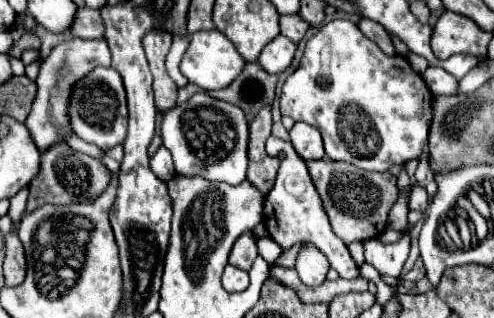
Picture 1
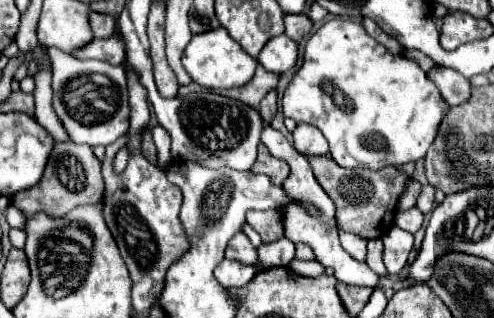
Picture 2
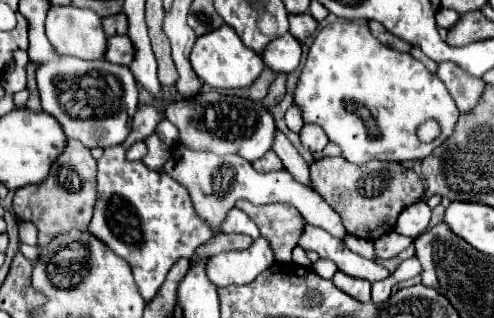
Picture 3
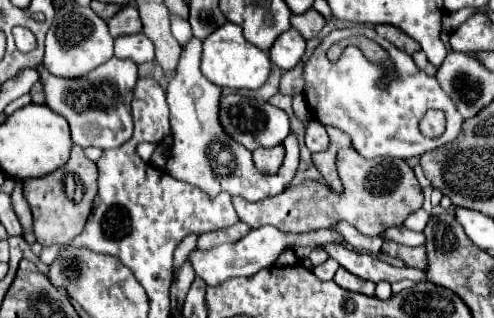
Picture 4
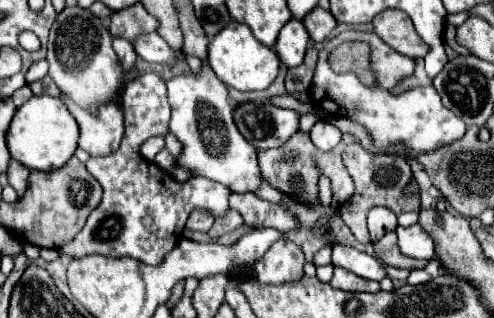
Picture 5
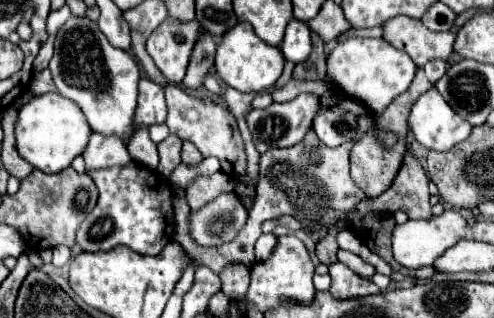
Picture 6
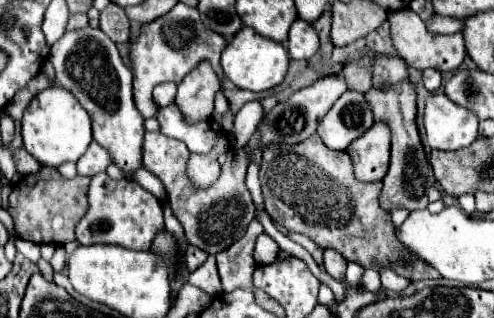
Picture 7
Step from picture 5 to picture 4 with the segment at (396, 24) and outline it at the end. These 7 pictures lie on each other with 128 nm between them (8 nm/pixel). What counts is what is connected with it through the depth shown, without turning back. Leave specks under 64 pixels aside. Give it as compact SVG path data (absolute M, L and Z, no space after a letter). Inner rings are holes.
M378 24L374 26L374 30L382 36L382 38L388 38L398 50L406 52L406 54L414 54L420 50L420 44L416 40L412 40L408 34L404 34L400 28L396 26L390 26L390 24Z

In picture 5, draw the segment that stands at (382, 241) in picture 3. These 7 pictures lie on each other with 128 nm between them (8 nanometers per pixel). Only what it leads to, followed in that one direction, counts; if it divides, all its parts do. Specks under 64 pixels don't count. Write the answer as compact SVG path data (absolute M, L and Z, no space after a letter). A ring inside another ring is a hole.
M420 224L402 228L396 228L398 234L398 248L408 258L418 260L430 260L434 256L434 240L420 228Z

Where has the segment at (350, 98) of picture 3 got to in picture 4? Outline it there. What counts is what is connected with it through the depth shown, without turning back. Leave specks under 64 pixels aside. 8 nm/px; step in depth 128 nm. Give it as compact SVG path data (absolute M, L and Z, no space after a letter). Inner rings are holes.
M354 26L354 28L330 32L314 50L312 58L306 62L304 80L306 80L304 98L314 118L318 118L324 126L336 126L342 132L346 132L352 138L354 148L364 158L378 158L378 156L402 158L402 160L408 160L414 156L418 158L428 150L434 150L452 142L462 130L464 118L460 116L460 112L456 112L456 106L452 106L452 100L444 96L444 90L440 88L440 84L436 84L436 78L420 72L412 56L394 48L388 40L378 36L374 28L368 28L368 26ZM354 34L368 36L390 54L398 76L392 82L388 82L384 90L376 86L376 82L384 78L384 70L378 64L368 62L356 46L348 46L336 64L332 64L326 58L326 50L334 42L342 38L350 38ZM432 108L438 108L446 114L446 130L438 138L426 138L420 132L420 120Z

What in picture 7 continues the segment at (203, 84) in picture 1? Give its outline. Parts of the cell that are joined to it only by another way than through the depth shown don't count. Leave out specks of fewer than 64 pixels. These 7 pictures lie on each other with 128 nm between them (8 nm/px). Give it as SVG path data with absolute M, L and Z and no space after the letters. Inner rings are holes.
M244 26L224 48L222 52L222 68L224 74L228 76L228 80L232 80L238 88L242 90L250 90L250 92L264 92L270 90L278 84L282 84L286 70L288 70L288 50L284 50L284 46L276 40L258 36L252 28Z

